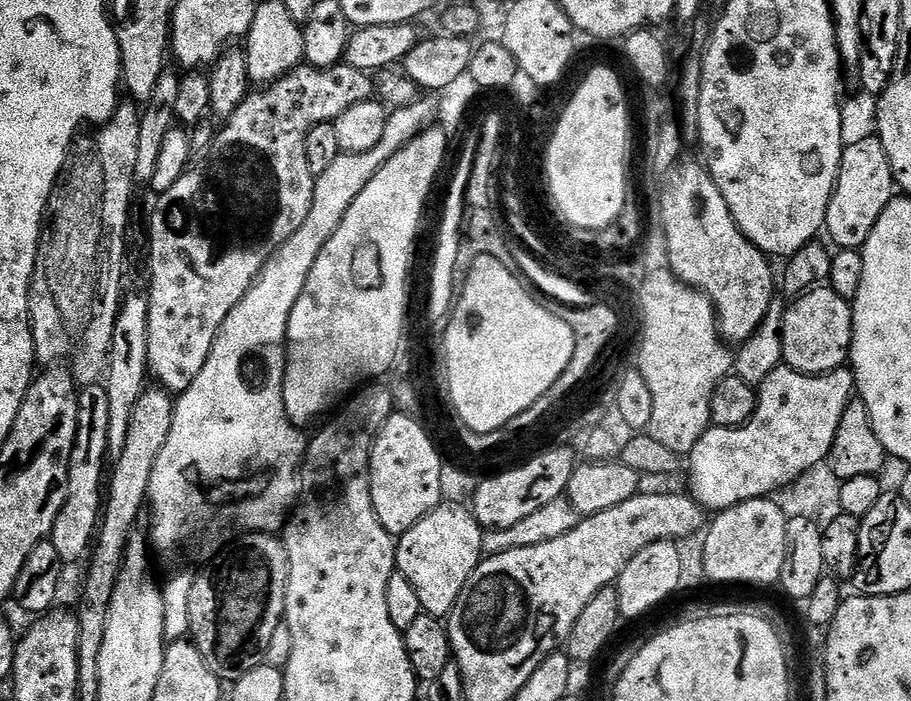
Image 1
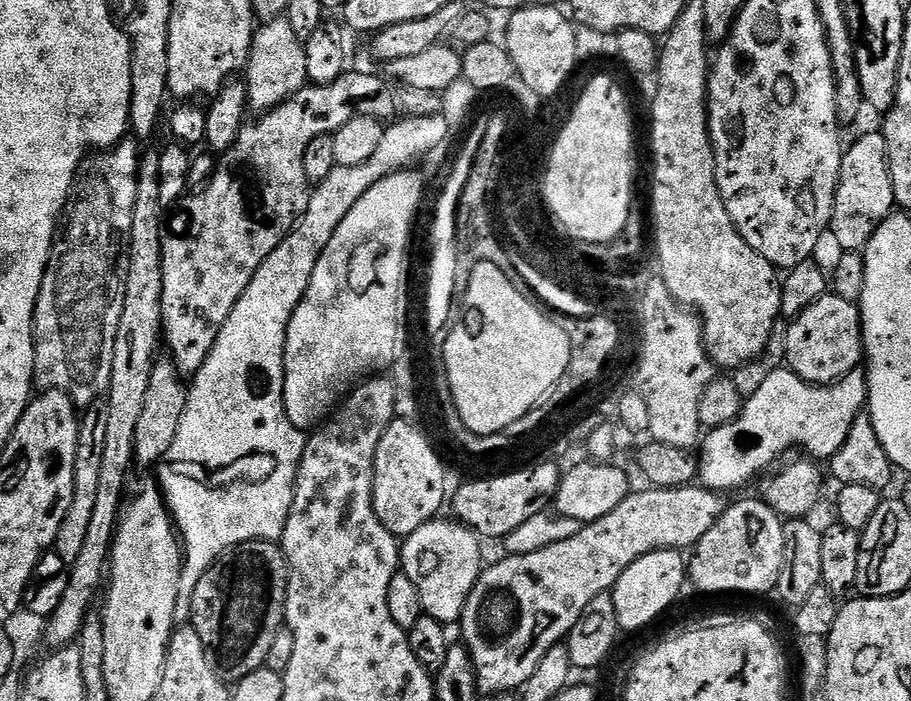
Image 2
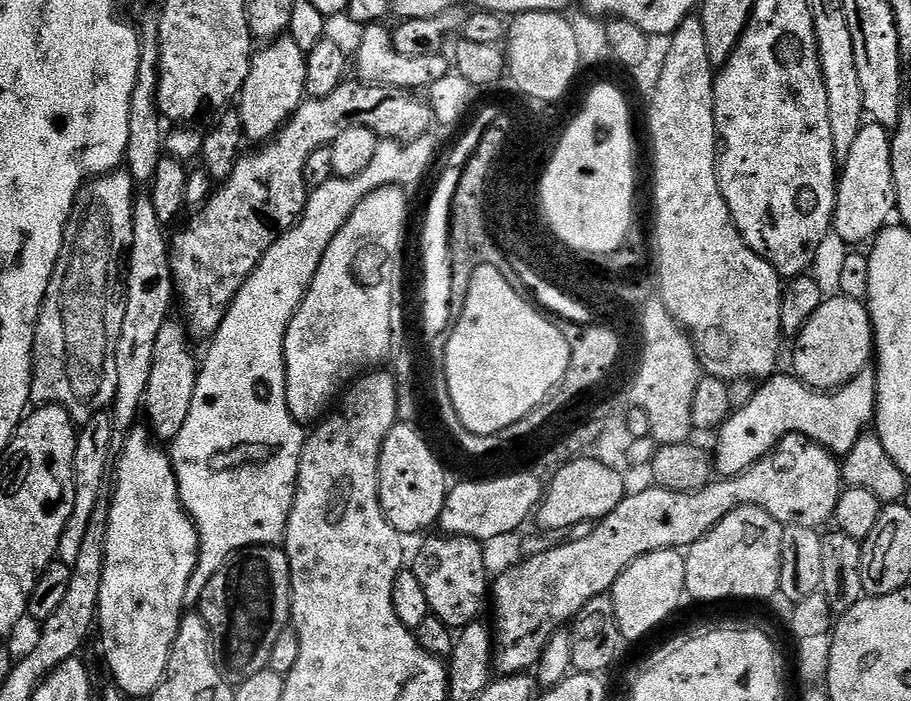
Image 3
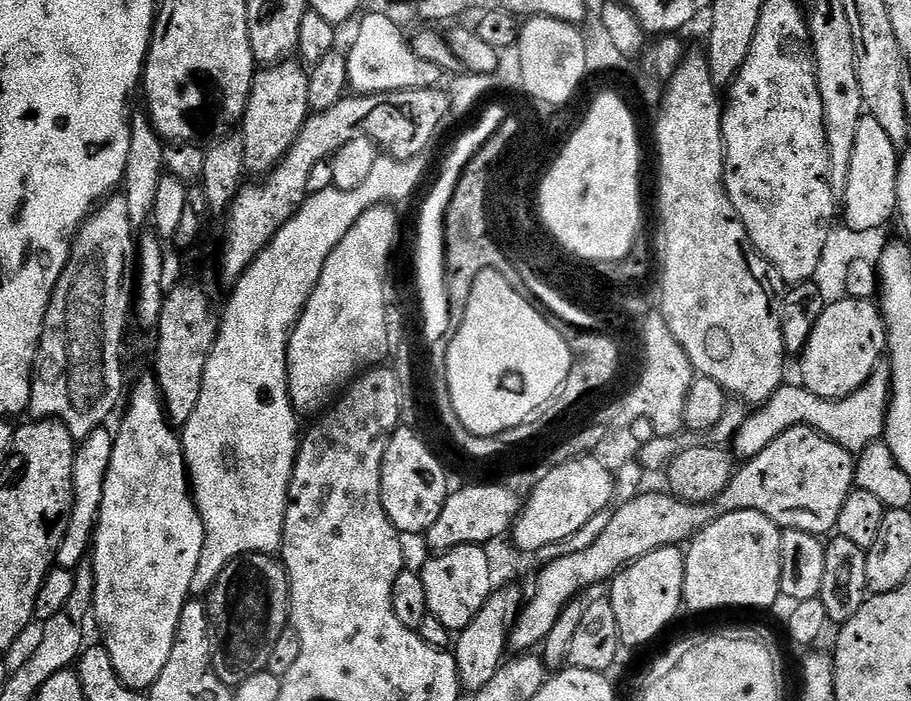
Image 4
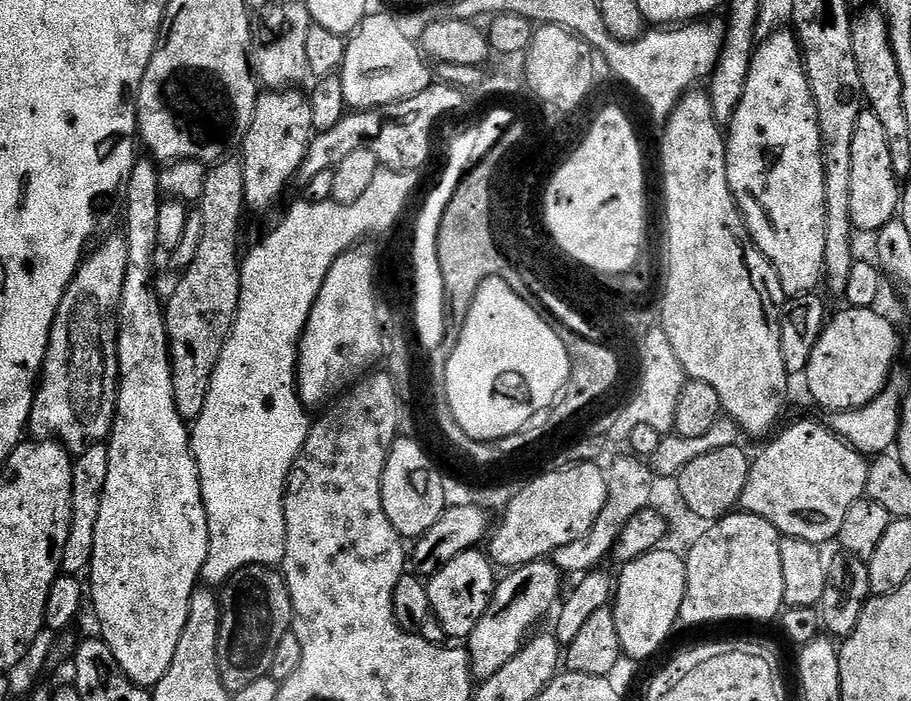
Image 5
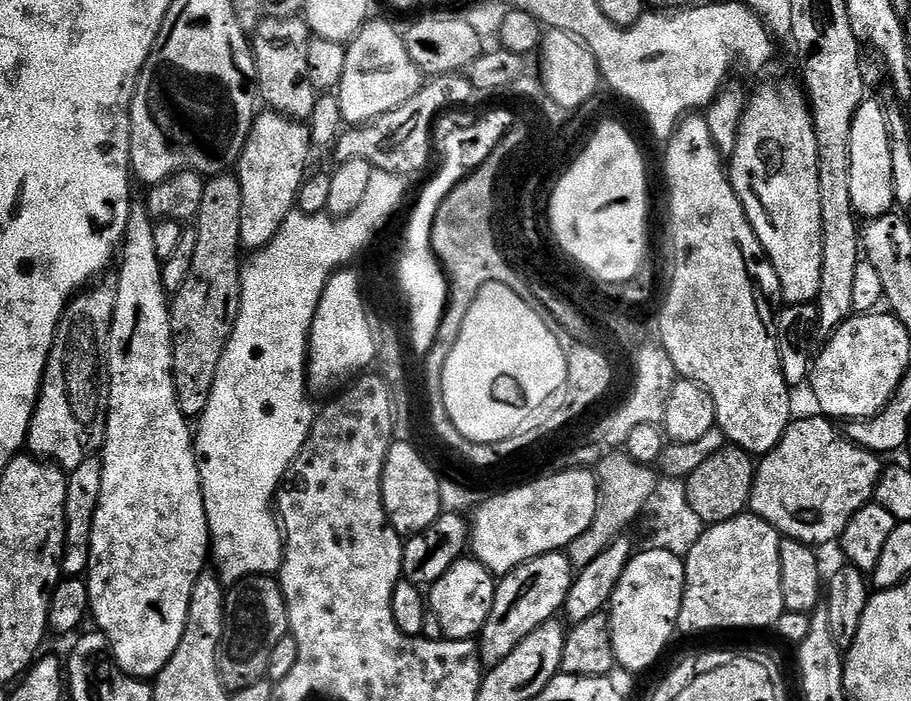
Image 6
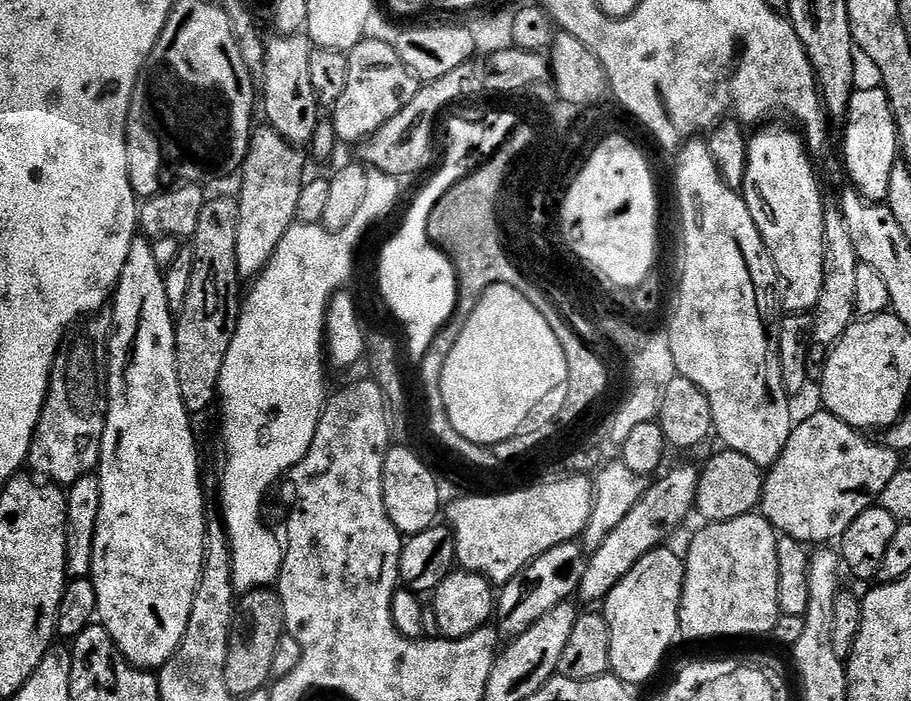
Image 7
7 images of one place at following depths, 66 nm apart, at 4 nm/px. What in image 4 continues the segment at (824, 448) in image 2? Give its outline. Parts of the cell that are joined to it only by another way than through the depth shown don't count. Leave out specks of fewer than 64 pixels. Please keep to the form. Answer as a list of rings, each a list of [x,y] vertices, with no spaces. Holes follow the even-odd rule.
[[[887,359],[880,360],[878,366],[874,366],[870,378],[859,390],[841,400],[818,398],[818,394],[810,394],[810,390],[804,387],[781,386],[743,422],[734,439],[735,455],[744,460],[754,458],[762,454],[762,450],[766,450],[766,446],[770,446],[770,442],[774,442],[778,434],[803,424],[809,424],[811,428],[830,438],[830,442],[838,442],[838,446],[848,452],[859,454],[866,450],[866,446],[877,443],[883,437],[884,423],[888,417],[888,401],[891,398],[892,366]]]

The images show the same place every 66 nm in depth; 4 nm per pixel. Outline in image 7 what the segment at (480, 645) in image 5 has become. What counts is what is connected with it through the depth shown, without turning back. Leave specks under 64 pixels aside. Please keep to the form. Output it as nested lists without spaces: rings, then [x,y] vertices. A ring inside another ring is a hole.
[[[579,543],[559,544],[510,578],[510,582],[499,589],[494,604],[494,620],[499,631],[508,638],[521,636],[530,630],[530,626],[534,626],[534,622],[538,622],[542,614],[571,599],[579,591],[588,559],[585,549]]]

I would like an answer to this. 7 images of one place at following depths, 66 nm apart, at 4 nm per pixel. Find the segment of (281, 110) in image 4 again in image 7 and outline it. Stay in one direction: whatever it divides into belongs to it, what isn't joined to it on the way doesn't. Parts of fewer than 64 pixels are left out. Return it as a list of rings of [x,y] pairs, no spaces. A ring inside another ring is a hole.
[[[267,126],[257,127],[252,134],[252,141],[248,147],[248,153],[244,159],[244,165],[240,167],[238,179],[240,179],[240,213],[238,214],[238,246],[236,257],[238,258],[238,270],[241,277],[255,278],[260,271],[270,262],[274,250],[278,250],[278,242],[282,242],[282,234],[290,230],[290,226],[297,223],[296,211],[298,210],[299,195],[302,194],[306,183],[304,176],[304,156],[297,145],[292,144],[286,137]]]

